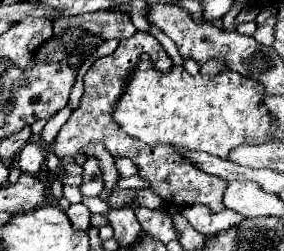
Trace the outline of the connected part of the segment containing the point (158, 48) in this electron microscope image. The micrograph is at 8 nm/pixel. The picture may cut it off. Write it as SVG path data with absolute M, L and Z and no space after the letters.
M136 31L132 37L122 39L118 49L98 61L86 71L84 75L84 95L80 107L70 115L68 123L60 129L56 143L54 143L54 153L58 157L64 155L78 155L82 153L82 147L88 143L104 143L104 147L110 151L110 155L116 157L128 157L138 165L138 175L148 179L152 183L152 191L164 199L164 203L186 209L194 203L208 205L216 213L224 209L222 205L222 187L226 187L226 181L220 177L202 173L198 167L190 165L186 159L180 157L180 153L168 145L146 145L130 135L126 135L116 121L112 121L112 105L118 101L124 89L124 81L128 81L134 65L140 61L140 55L148 53L154 61L154 67L160 71L170 71L172 69L172 59L168 53L162 49L162 45L150 35L150 33L140 33Z

